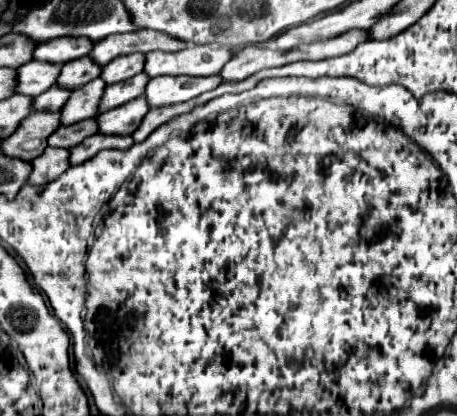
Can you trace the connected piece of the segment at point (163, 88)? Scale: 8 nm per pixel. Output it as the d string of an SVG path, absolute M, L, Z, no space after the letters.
M219 74L217 76L205 76L205 78L193 78L193 76L159 76L151 78L145 86L145 98L149 108L159 106L173 106L187 102L191 98L197 98L203 92L209 92L221 84Z

